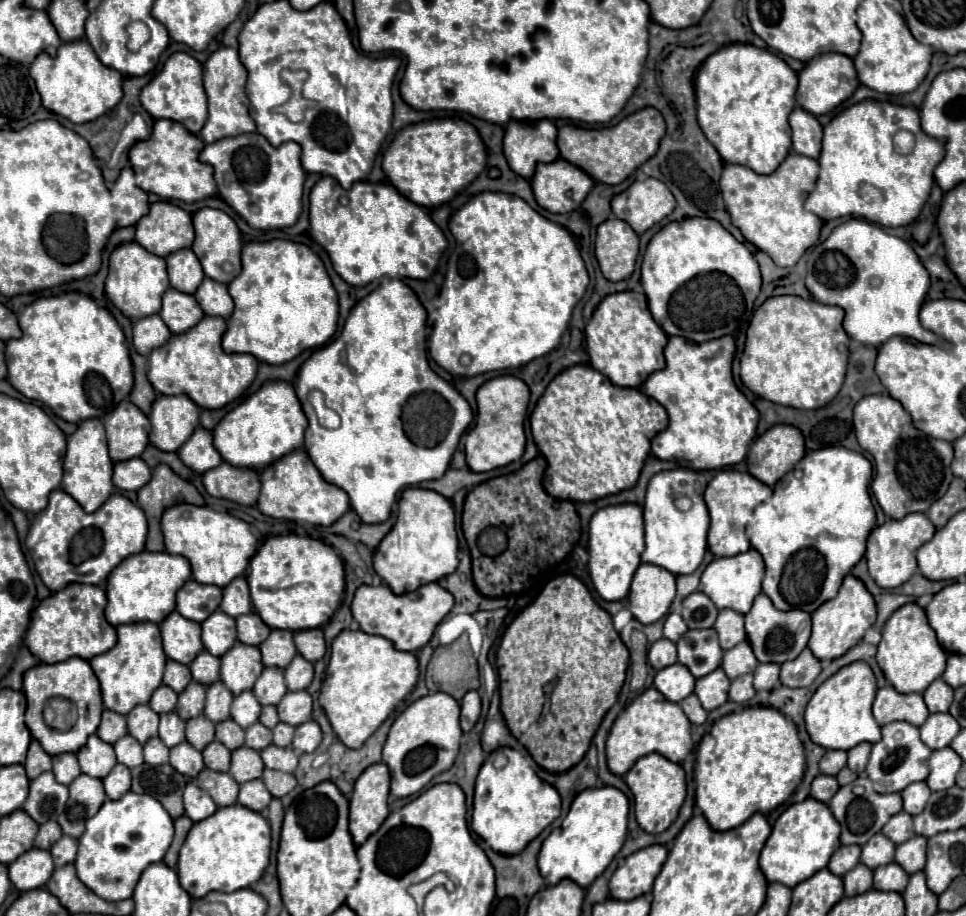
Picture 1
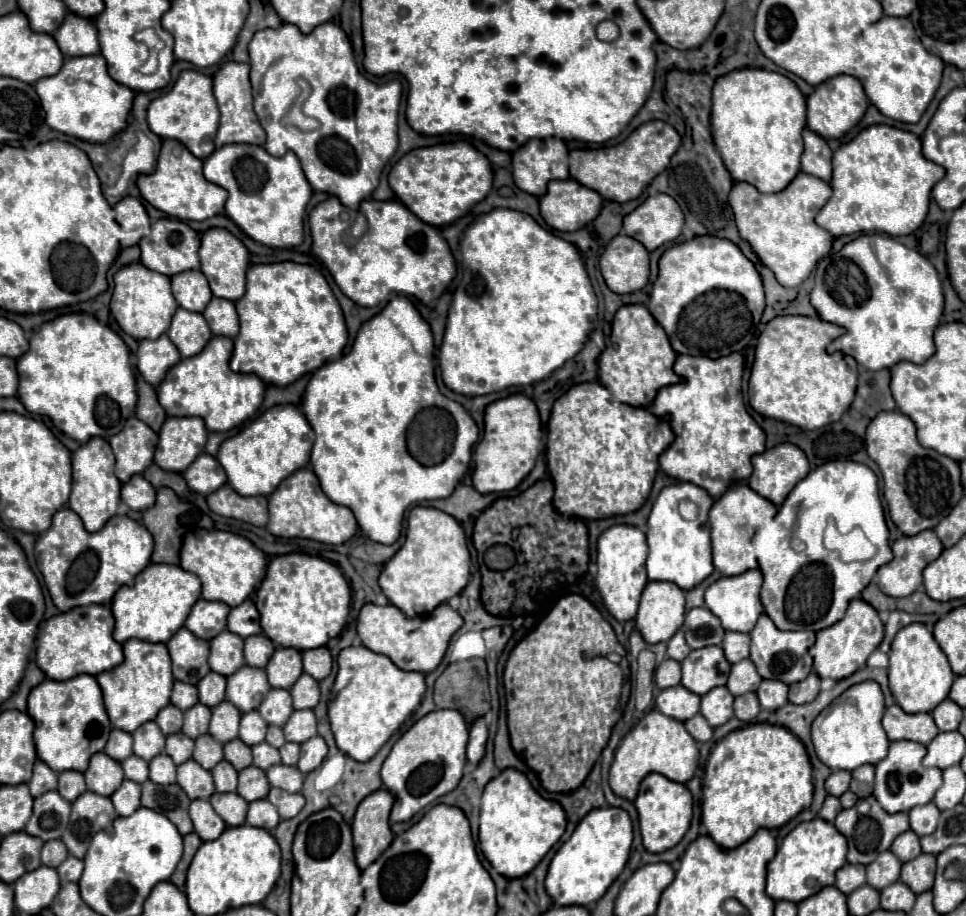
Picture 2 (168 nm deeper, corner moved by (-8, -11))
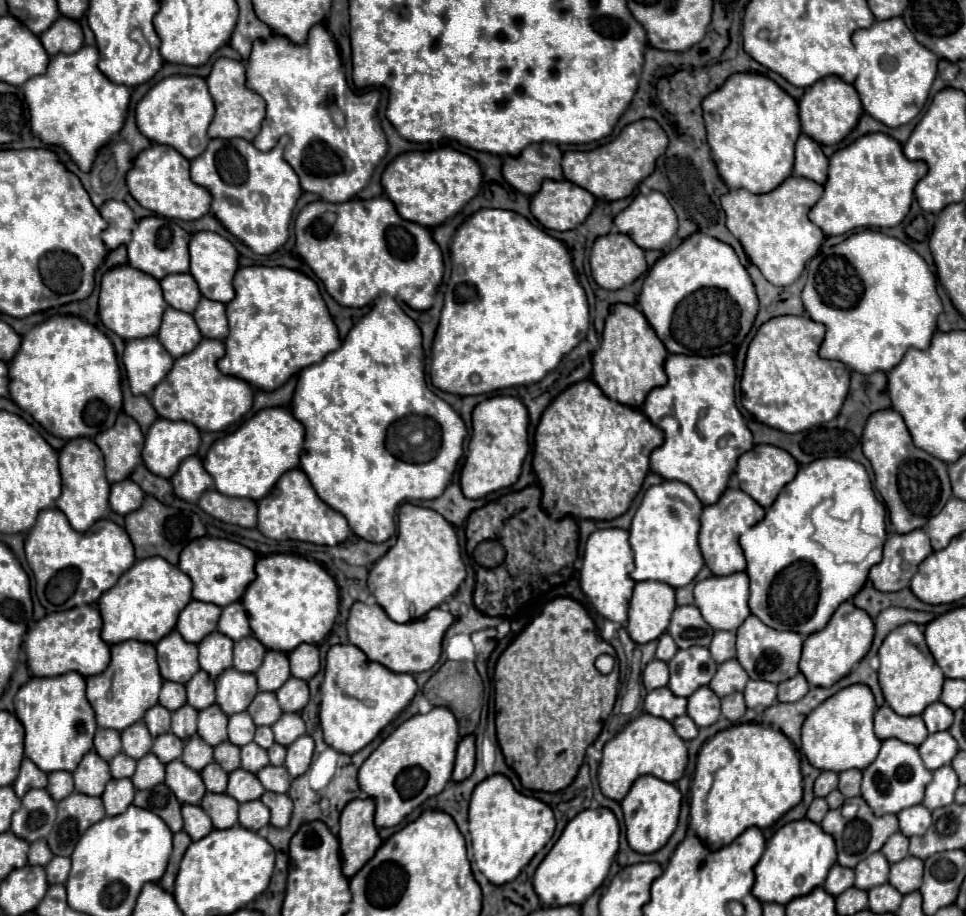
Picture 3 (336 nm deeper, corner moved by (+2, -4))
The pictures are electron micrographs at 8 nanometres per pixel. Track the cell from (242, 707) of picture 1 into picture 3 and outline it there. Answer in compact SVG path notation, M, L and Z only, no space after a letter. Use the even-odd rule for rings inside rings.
M238 712L238 714L230 716L230 720L228 720L228 742L232 742L234 746L246 746L254 740L254 732L256 732L256 726L250 720L248 712Z

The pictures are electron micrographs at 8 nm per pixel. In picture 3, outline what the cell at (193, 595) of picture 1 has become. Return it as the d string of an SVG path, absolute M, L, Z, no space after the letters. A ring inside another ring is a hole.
M192 600L180 614L176 630L182 634L186 642L198 644L202 638L206 638L210 632L216 630L218 616L222 608L216 604L206 604Z

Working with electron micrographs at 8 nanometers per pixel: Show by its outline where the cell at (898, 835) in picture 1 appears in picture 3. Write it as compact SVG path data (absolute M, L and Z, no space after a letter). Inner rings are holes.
M896 832L894 836L890 836L890 840L882 846L882 854L886 856L886 860L890 864L900 862L908 856L908 838L902 836L902 832Z

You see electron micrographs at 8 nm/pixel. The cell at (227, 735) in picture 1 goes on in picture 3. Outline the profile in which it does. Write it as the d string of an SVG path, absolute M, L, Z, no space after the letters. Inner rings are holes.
M222 742L214 748L214 762L218 762L222 766L224 772L234 772L236 768L240 768L240 748L230 744L230 742Z

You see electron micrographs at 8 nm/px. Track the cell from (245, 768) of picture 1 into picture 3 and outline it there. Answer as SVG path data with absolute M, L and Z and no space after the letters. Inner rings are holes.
M242 768L234 770L228 778L228 790L226 794L232 796L236 802L250 802L250 800L258 800L266 790L262 788L260 780L256 778L256 774L250 774Z

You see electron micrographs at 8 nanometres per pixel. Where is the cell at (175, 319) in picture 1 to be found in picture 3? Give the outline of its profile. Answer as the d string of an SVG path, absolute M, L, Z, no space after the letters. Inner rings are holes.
M168 308L162 318L162 326L158 332L158 340L170 352L170 356L178 358L186 352L192 352L196 344L202 340L198 326L188 312L178 312L176 308Z

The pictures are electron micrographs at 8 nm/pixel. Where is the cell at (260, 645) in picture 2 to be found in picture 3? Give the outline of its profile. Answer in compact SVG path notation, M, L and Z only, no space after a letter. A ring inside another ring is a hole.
M246 636L234 644L234 668L238 672L254 674L262 664L264 654L266 648L254 636Z

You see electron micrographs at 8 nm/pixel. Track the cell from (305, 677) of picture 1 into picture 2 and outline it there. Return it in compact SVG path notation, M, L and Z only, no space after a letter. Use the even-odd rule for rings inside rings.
M308 673L300 675L300 679L290 689L290 693L294 699L294 709L304 709L304 707L314 709L318 705L318 699L320 699L318 681L314 677L310 677Z

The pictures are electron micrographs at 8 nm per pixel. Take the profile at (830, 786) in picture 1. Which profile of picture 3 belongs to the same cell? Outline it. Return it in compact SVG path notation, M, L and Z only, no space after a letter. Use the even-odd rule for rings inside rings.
M814 798L814 802L812 802L812 804L810 804L810 808L808 808L806 818L808 818L808 820L812 820L812 822L816 822L816 824L820 824L828 810L830 810L830 808L828 808L828 804L826 804L826 800L824 800L824 798Z

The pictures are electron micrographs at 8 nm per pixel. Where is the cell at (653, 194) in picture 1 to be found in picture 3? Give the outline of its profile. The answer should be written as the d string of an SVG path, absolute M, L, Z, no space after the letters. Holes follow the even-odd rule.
M650 192L648 196L638 194L628 208L624 208L616 220L614 220L616 228L630 236L642 250L664 250L666 246L670 246L676 230L678 230L678 220L676 220L676 212L670 206L670 202L666 200L666 196L662 196L660 192Z

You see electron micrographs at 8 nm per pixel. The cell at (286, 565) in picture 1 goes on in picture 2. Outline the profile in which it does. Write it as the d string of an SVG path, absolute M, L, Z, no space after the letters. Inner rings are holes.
M288 553L270 560L254 603L260 611L260 625L276 647L306 651L341 634L349 616L350 597L350 585L336 563L306 553Z

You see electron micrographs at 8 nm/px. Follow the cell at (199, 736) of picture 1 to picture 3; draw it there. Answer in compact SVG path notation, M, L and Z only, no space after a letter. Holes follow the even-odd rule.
M192 736L190 740L186 740L184 744L184 754L182 754L182 762L196 770L202 772L204 766L208 766L212 762L212 750L200 736Z

